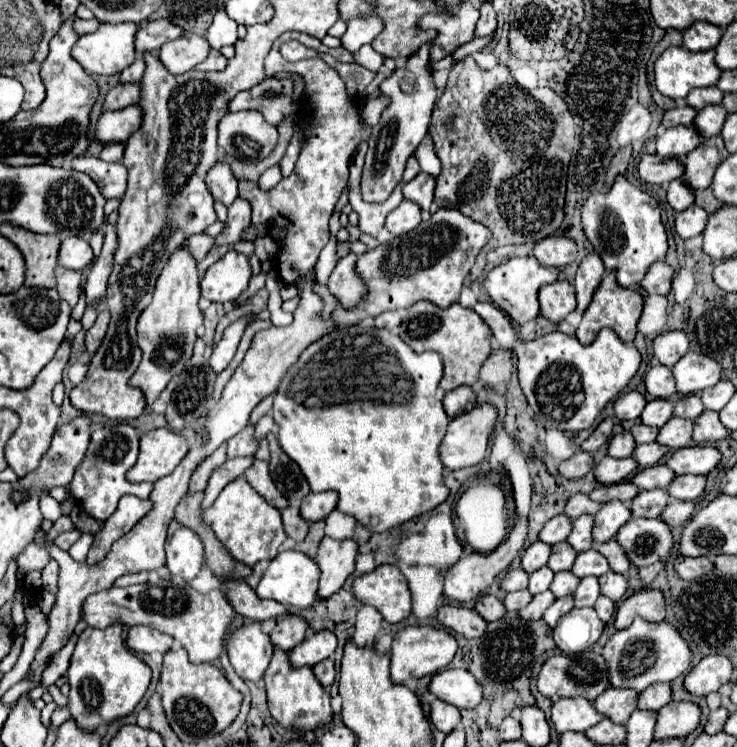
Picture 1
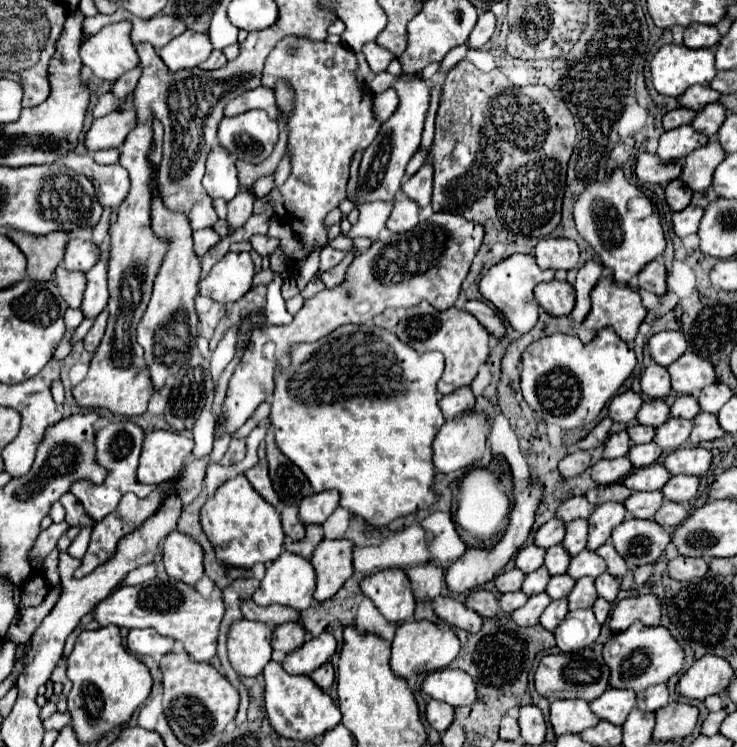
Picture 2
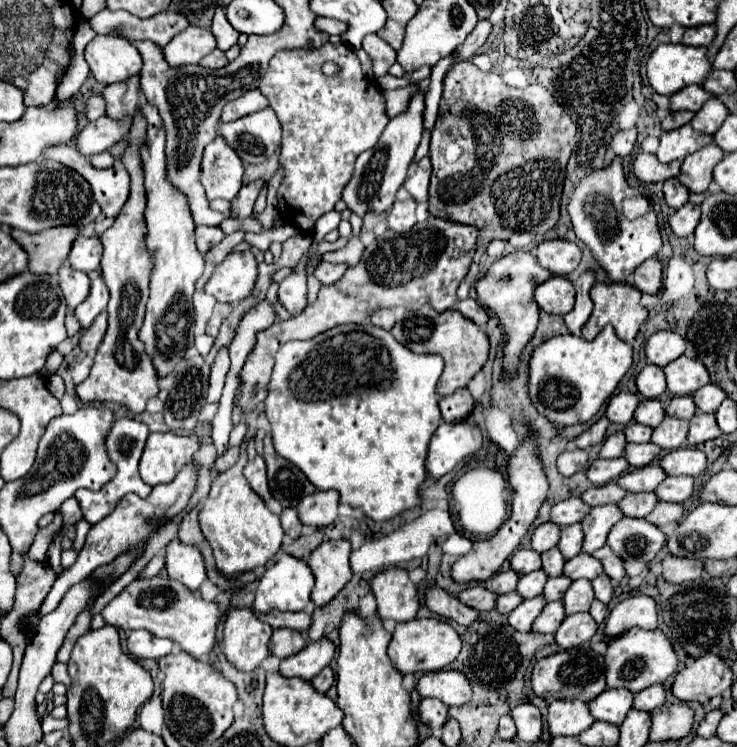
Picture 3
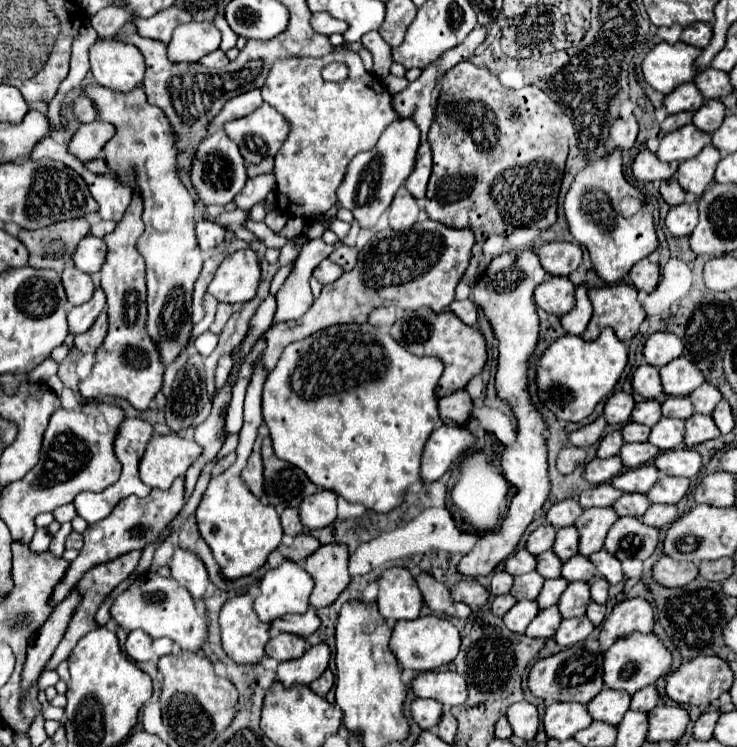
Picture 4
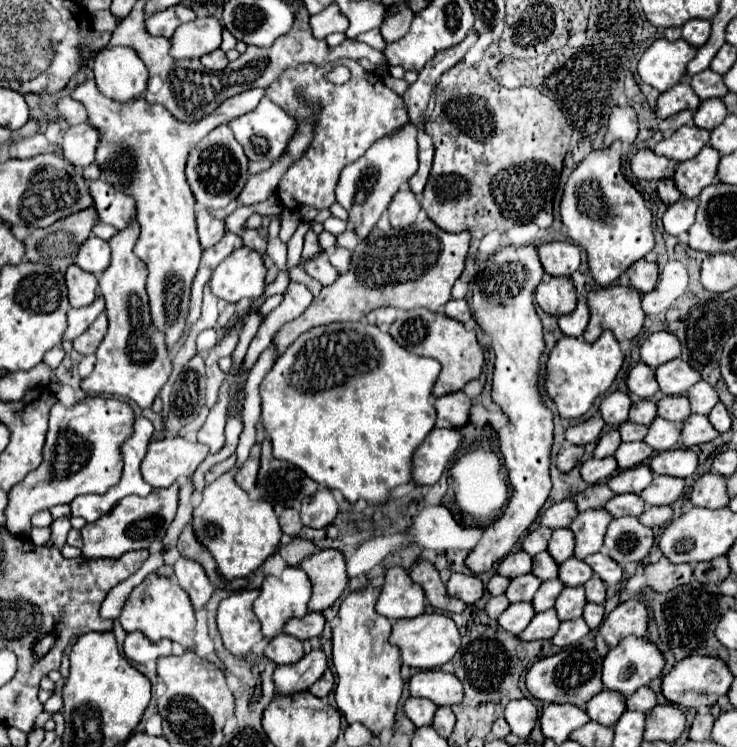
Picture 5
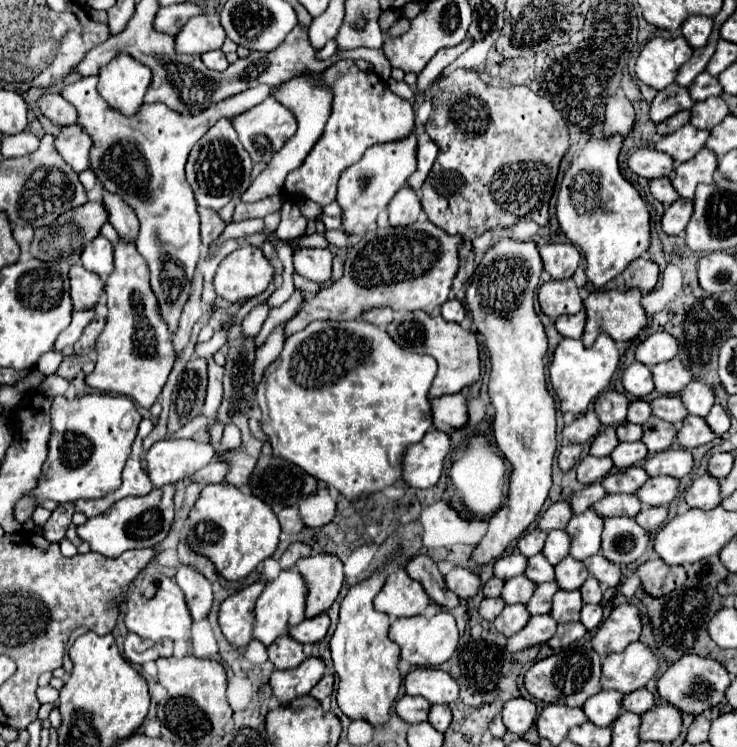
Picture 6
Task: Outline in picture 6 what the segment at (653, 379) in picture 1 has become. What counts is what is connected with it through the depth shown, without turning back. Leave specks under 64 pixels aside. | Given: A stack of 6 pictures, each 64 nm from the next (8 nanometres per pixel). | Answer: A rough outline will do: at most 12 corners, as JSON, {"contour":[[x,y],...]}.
{"contour":[[632,362],[622,376],[628,394],[654,392],[650,370]]}

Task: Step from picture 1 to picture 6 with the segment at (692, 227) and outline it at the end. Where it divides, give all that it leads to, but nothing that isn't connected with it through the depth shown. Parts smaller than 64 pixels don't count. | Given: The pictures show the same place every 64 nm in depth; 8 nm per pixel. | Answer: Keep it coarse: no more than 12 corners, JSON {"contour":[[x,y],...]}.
{"contour":[[678,198],[660,220],[666,234],[682,234],[692,218],[692,200]]}

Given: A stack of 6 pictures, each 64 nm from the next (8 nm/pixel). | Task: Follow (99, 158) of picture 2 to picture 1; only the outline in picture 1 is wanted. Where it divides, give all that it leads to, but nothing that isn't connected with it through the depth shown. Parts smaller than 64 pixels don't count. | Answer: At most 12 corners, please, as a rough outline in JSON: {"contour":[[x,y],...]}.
{"contour":[[122,144],[104,146],[98,158],[104,162],[120,162]]}

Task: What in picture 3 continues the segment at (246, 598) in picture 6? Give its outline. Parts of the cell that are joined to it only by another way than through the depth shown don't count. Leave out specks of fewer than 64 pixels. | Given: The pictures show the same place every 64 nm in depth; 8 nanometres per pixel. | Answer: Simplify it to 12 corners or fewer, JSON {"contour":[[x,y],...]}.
{"contour":[[252,608],[224,620],[228,662],[252,672],[270,656],[272,628]]}

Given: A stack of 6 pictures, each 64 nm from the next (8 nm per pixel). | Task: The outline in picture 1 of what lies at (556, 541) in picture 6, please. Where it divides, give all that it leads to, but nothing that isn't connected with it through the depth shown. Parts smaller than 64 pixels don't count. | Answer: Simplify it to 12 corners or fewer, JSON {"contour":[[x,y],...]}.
{"contour":[[592,516],[572,522],[566,542],[576,552],[592,548]]}

